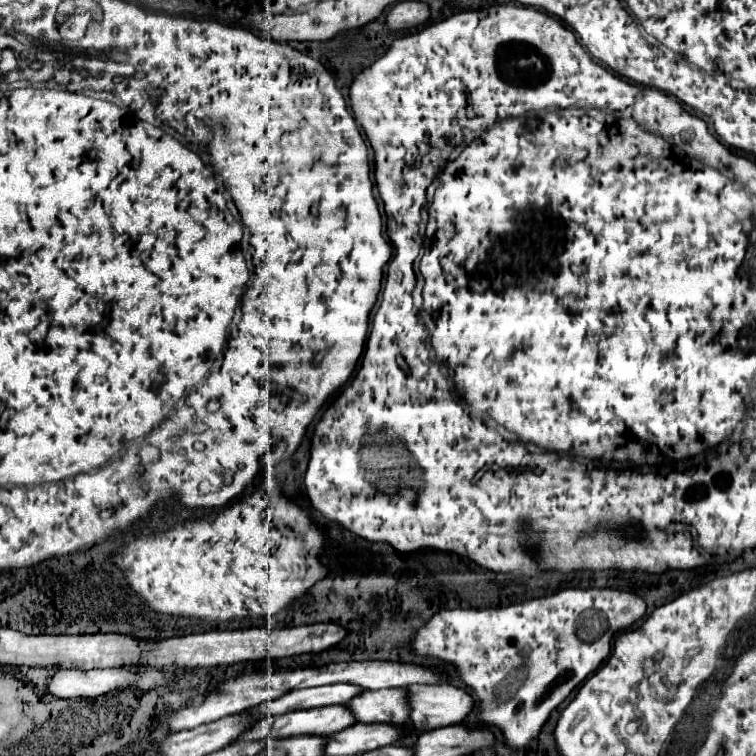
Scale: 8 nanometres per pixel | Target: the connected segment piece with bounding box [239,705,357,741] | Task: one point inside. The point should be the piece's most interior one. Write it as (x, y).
(328, 720)

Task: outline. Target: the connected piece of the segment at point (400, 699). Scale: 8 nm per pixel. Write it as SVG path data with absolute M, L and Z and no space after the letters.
M379 689L367 691L347 703L359 723L395 723L409 721L407 689Z

